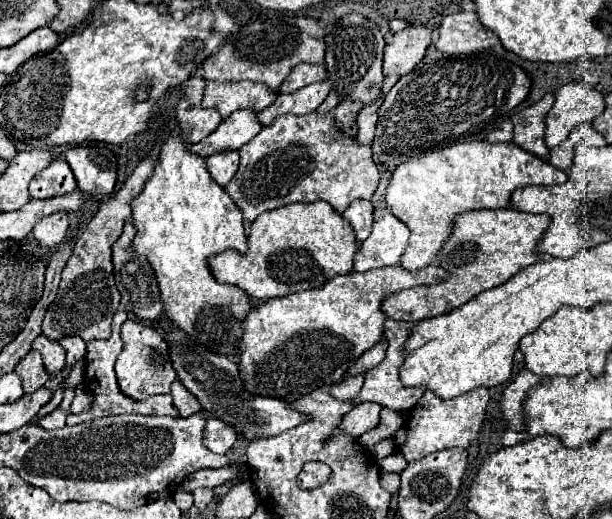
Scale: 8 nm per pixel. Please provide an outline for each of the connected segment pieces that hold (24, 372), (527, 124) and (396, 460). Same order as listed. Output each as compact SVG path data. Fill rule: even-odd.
M30 350L30 352L22 358L22 362L16 366L14 372L20 374L22 386L24 386L24 392L26 392L26 394L36 392L38 388L42 388L42 386L48 382L48 374L46 374L46 370L44 370L42 358L40 358L40 354L36 354L34 350Z
M546 94L540 102L522 108L510 116L514 124L514 144L524 148L526 152L536 154L538 158L548 160L548 148L544 144L544 118L554 104L554 94Z
M390 454L388 458L384 458L384 460L380 460L378 462L378 466L384 470L384 472L402 472L406 466L408 466L408 462L404 460L404 456L402 454Z

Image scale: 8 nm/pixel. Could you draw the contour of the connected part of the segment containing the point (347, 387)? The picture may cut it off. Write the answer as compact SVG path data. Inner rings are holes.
M360 374L358 376L346 376L342 382L338 382L330 388L330 394L340 398L340 400L352 400L360 392L360 386L362 386L362 376Z

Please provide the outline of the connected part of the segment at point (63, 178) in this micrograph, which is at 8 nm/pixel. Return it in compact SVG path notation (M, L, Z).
M64 156L54 158L54 162L42 170L38 176L32 178L30 182L30 198L32 200L46 200L62 194L70 194L76 190L76 180L74 174L64 160Z

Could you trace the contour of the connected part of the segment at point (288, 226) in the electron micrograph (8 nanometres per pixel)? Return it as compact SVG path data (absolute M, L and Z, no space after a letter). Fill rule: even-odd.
M328 202L288 204L260 214L250 224L246 254L224 250L208 258L208 268L218 282L232 284L252 300L264 302L316 288L332 276L352 272L352 258L358 246L348 220L334 212Z

